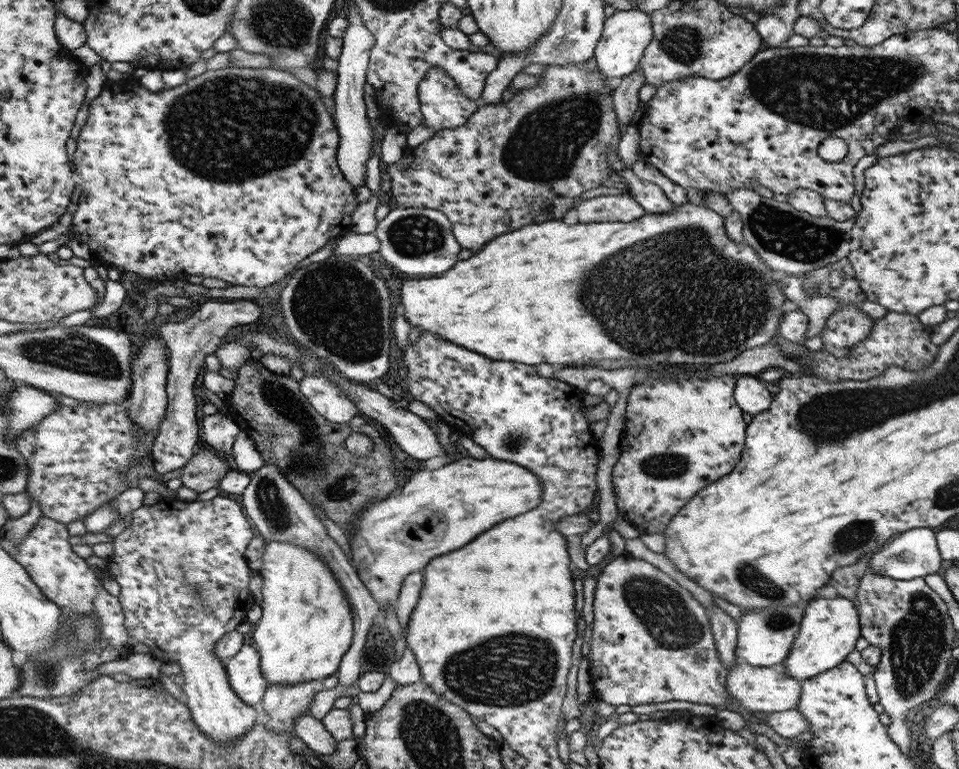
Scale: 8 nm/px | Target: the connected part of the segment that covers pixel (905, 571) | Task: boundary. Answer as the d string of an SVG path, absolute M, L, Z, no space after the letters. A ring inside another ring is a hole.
M911 528L874 552L868 567L872 567L880 576L889 576L896 580L912 580L938 573L942 566L940 562L942 559L937 547L936 533L929 528L916 528L916 530Z

